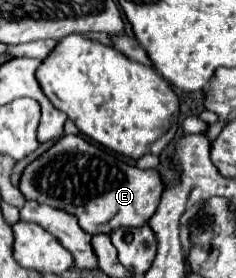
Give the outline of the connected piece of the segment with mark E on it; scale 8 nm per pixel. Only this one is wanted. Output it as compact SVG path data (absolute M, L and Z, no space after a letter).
M63 136L21 174L19 190L27 202L47 204L79 220L79 226L95 234L111 234L115 228L143 226L157 210L163 184L157 170L139 170L119 158L119 154L95 146L81 136Z

